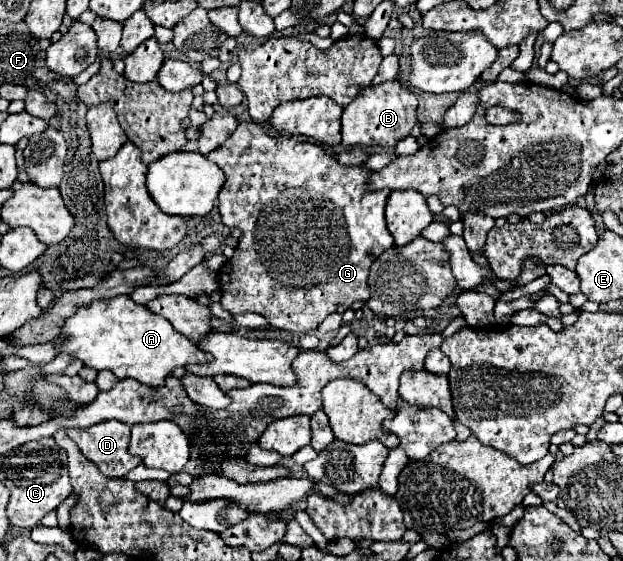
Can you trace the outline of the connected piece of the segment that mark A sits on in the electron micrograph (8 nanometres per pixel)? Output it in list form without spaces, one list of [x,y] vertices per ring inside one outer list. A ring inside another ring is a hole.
[[[118,295],[106,301],[92,301],[86,307],[80,307],[70,321],[64,323],[62,341],[58,351],[66,351],[76,359],[82,359],[84,365],[98,371],[110,369],[118,379],[136,379],[144,385],[160,387],[166,383],[166,377],[176,367],[186,367],[190,363],[210,363],[210,353],[198,349],[194,341],[178,333],[170,321],[150,313],[146,305],[134,303],[128,295]]]

